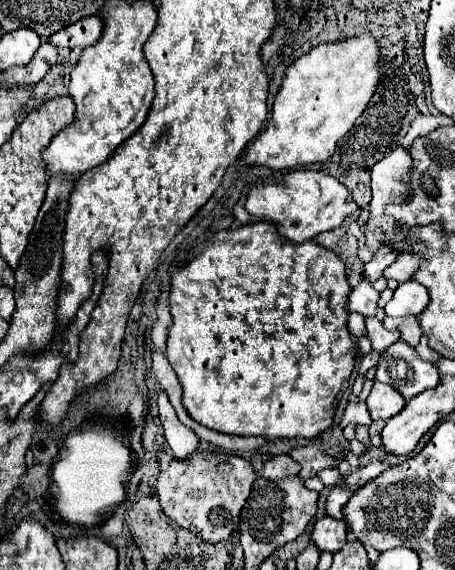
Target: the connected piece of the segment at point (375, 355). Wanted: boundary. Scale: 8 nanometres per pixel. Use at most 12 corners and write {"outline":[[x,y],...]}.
{"outline":[[372,350],[359,362],[357,374],[365,375],[378,364],[380,353]]}

